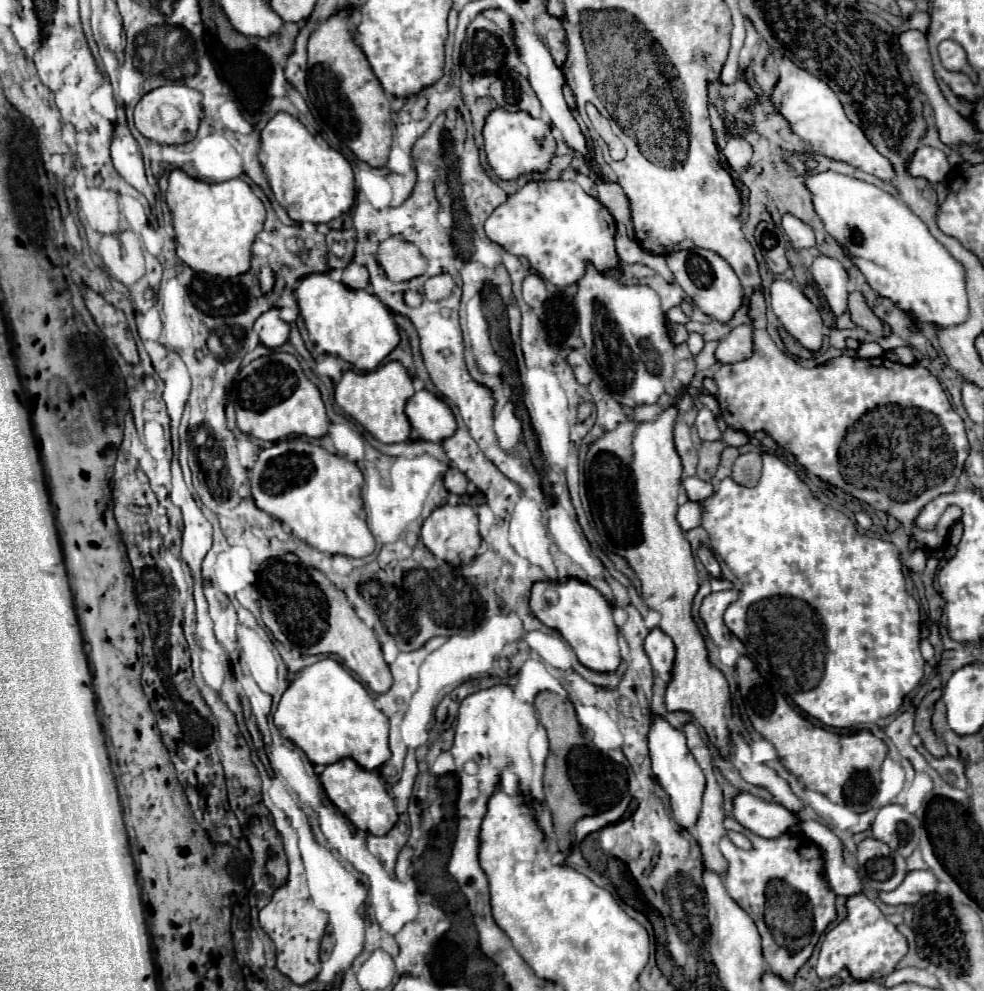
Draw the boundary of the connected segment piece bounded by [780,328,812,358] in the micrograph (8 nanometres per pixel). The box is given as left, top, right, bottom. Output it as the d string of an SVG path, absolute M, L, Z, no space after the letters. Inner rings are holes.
M780 328L780 338L784 342L784 346L788 348L788 352L792 352L794 356L800 356L800 358L812 358L812 352L806 350L794 336L790 336L784 328Z

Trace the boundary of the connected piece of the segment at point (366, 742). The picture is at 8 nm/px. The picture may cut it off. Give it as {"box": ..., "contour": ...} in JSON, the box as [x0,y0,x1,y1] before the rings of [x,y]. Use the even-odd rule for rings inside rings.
{"box":[274,658,388,770],"contour":[[[324,658],[304,670],[292,680],[288,690],[284,692],[276,714],[274,714],[274,726],[280,730],[280,734],[288,740],[292,740],[298,748],[306,752],[310,762],[314,764],[334,764],[342,758],[352,758],[358,762],[364,770],[380,768],[388,758],[388,718],[374,706],[374,700],[368,696],[364,686],[352,678],[352,674],[336,660]]]}

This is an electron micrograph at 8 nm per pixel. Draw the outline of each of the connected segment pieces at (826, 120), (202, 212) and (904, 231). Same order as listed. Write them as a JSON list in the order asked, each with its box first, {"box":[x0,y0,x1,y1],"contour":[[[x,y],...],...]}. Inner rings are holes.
[{"box":[770,56,894,182],"contour":[[[786,56],[780,60],[778,68],[780,68],[780,80],[774,84],[770,92],[770,104],[780,116],[788,120],[792,132],[798,134],[814,154],[826,156],[836,162],[846,162],[886,182],[894,180],[894,168],[890,166],[890,160],[878,154],[878,150],[874,150],[866,134],[862,134],[862,128],[854,126],[846,118],[842,102],[838,102],[838,96],[830,90],[830,86],[826,86],[820,78],[816,78],[808,70],[802,70],[796,64],[792,64]]]},{"box":[166,170,266,278],"contour":[[[172,170],[168,178],[166,204],[172,212],[176,232],[176,254],[192,270],[234,278],[250,270],[252,242],[264,226],[266,210],[252,188],[240,180],[208,184],[188,178],[182,170]]]},{"box":[804,170,968,330],"contour":[[[834,170],[806,174],[804,186],[812,194],[812,204],[824,230],[844,248],[880,298],[892,300],[898,310],[910,314],[914,330],[920,324],[950,328],[968,318],[964,266],[950,256],[900,198]]]}]

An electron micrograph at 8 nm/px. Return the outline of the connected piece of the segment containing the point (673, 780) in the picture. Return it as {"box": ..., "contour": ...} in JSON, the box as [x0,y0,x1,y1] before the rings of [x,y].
{"box":[648,718,706,830],"contour":[[[656,718],[650,724],[648,748],[650,748],[650,758],[652,758],[652,772],[656,774],[662,788],[670,794],[674,820],[678,822],[680,828],[692,830],[694,822],[698,822],[698,810],[702,810],[702,790],[706,788],[706,780],[700,766],[694,762],[694,756],[690,754],[686,746],[686,736],[674,730],[666,720]]]}

